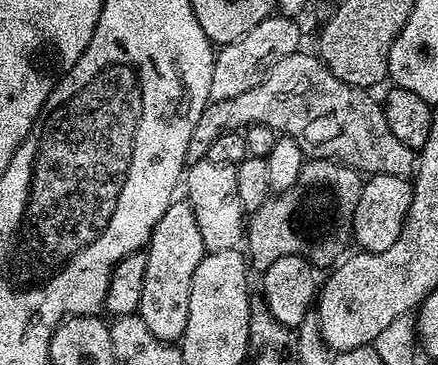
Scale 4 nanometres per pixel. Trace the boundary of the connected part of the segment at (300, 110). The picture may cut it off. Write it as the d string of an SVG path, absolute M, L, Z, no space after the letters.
M297 51L284 58L280 58L267 71L267 75L263 81L260 82L258 86L252 87L250 91L246 91L242 95L235 95L230 99L222 99L220 102L211 101L210 104L206 106L205 111L200 115L200 119L196 119L196 127L192 127L192 139L188 139L188 151L186 152L187 166L192 166L198 161L206 160L208 147L212 147L212 142L215 139L220 139L220 135L245 131L249 125L263 125L264 127L272 127L274 133L284 137L291 137L307 158L316 161L339 161L342 165L352 167L357 173L363 175L396 175L397 177L405 177L407 179L413 178L416 168L415 150L404 147L404 143L400 143L400 139L396 139L396 135L392 135L392 130L388 127L388 119L384 119L384 111L382 110L379 98L374 98L373 96L375 94L373 92L357 89L348 83L344 83L340 79L336 79L336 75L332 75L332 71L322 62L322 58L315 55L313 52L310 53Z

